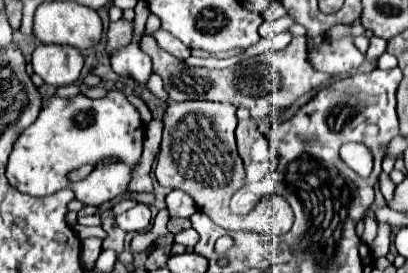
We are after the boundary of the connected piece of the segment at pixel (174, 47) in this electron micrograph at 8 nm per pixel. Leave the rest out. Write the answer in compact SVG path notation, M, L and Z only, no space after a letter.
M162 31L162 33L158 35L158 45L160 45L162 49L166 49L168 53L172 53L174 57L180 57L182 61L190 55L190 49L184 47L184 45L180 43L180 39L176 39L174 35L170 35L170 33L166 33L166 31Z

